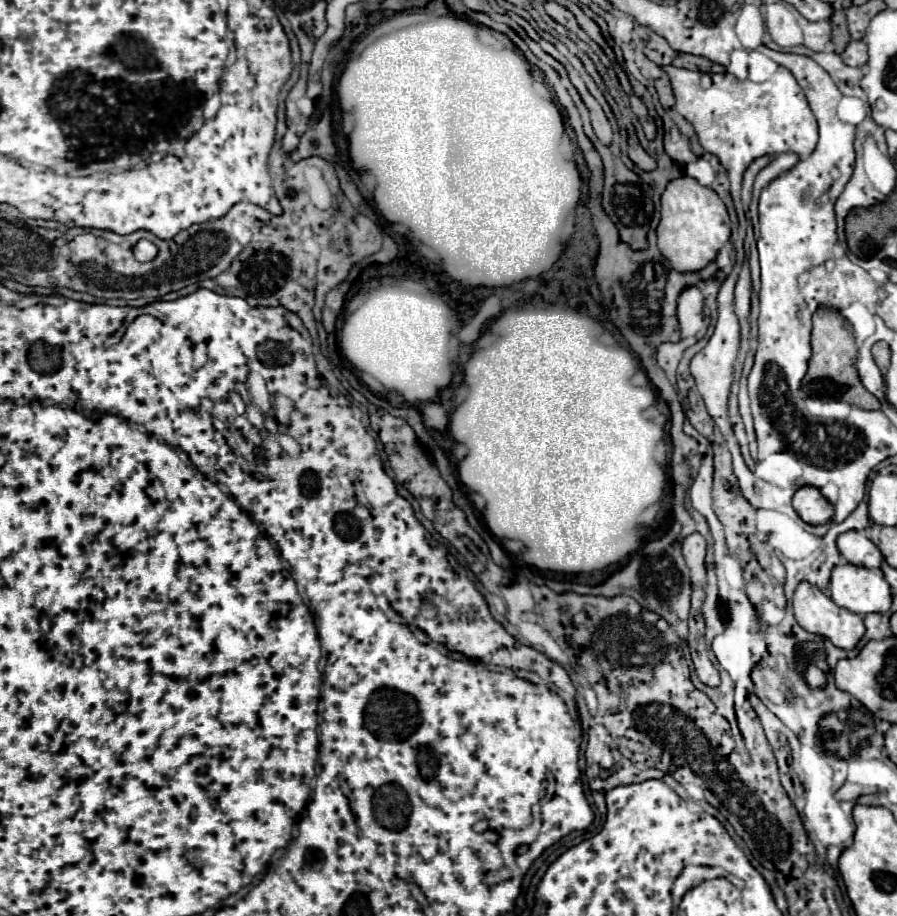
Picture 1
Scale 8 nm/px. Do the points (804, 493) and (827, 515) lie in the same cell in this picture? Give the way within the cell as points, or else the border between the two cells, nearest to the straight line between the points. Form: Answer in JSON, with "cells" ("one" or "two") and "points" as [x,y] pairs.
{"cells":"one","points":[[815,507]]}

